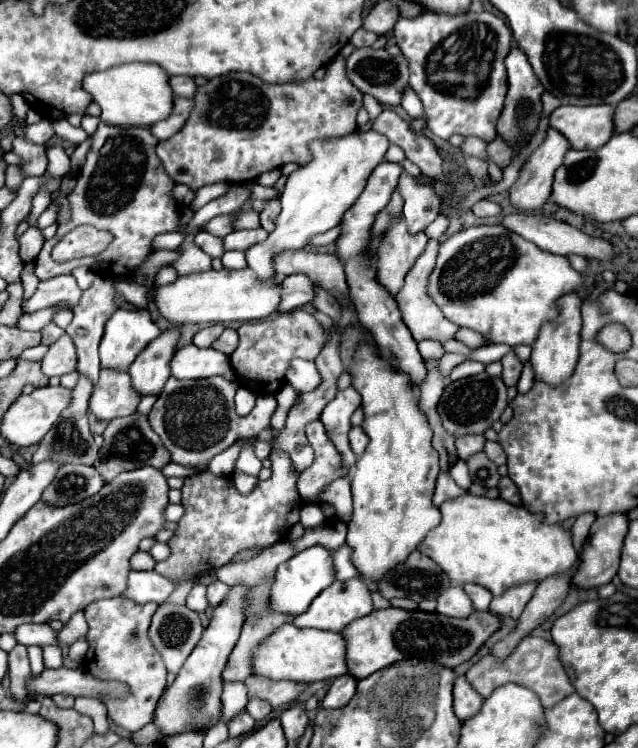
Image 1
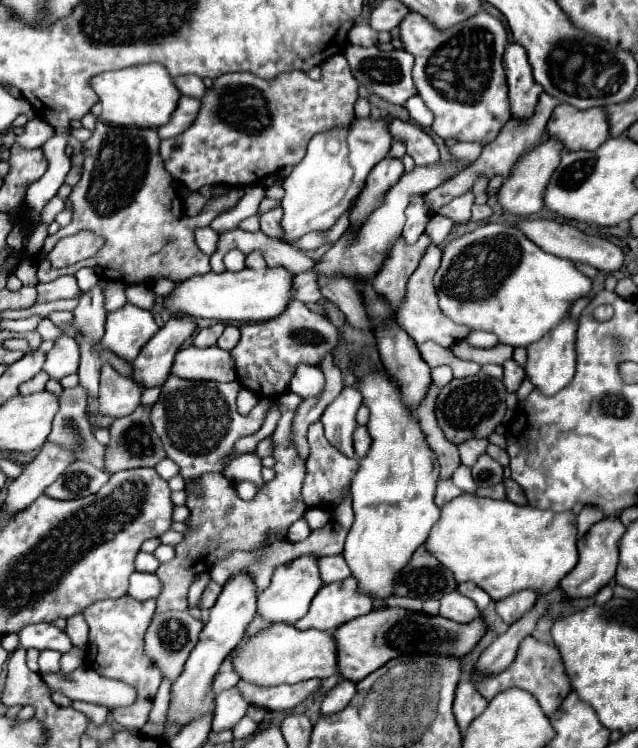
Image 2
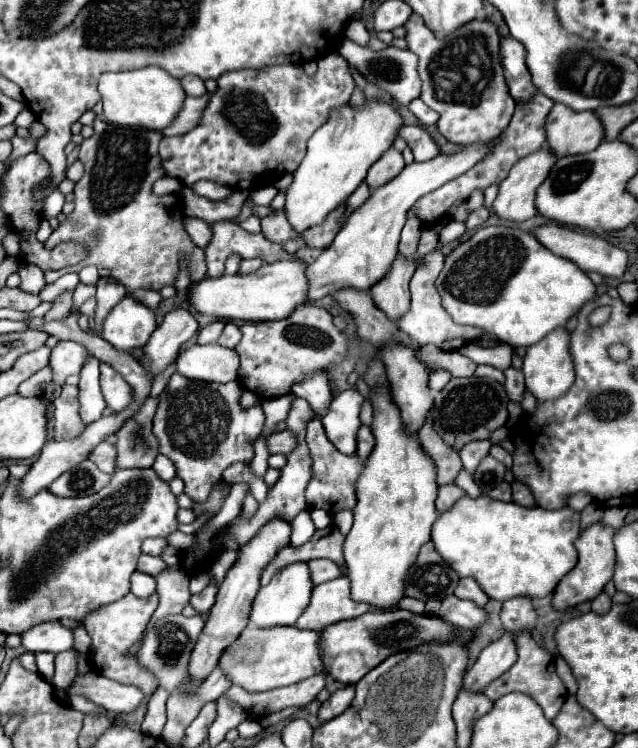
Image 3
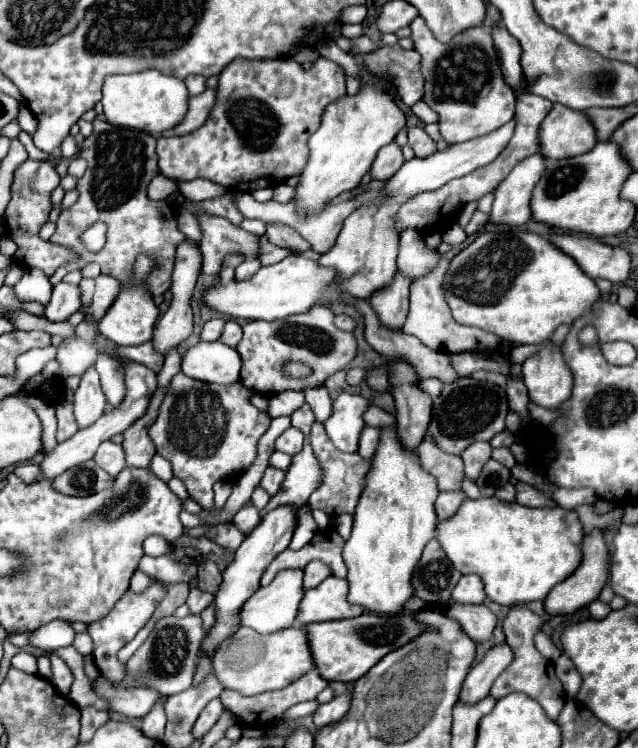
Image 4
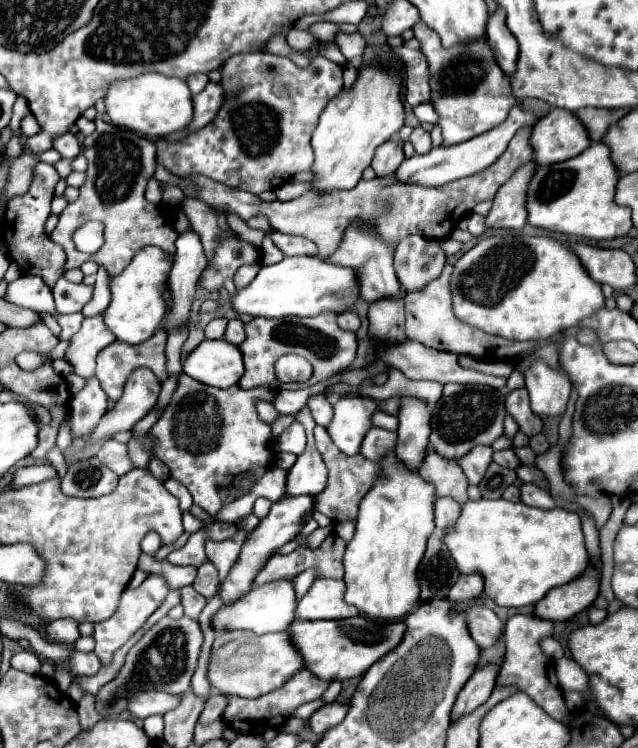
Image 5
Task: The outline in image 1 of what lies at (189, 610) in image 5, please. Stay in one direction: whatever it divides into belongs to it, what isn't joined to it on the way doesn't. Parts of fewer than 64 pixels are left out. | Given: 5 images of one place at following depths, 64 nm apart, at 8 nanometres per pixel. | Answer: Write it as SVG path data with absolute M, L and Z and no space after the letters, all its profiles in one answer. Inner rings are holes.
M214 582L208 586L208 602L212 608L216 608L226 596L228 596L228 590L230 586L226 586L224 582Z

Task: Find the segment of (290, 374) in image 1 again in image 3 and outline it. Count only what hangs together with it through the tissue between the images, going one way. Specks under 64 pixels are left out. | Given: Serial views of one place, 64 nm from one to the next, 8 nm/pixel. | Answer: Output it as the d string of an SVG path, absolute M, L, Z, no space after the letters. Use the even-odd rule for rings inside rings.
M314 372L312 376L308 376L302 382L294 384L292 394L308 400L312 410L318 416L324 416L324 412L328 412L328 406L330 406L330 400L332 400L326 372Z

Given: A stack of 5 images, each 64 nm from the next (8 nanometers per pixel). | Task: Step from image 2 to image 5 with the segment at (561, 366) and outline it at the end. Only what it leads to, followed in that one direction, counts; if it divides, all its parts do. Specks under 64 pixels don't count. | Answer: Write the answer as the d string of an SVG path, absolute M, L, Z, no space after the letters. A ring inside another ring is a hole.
M534 360L524 372L530 392L530 406L536 416L562 416L570 398L572 382L564 370L550 368L544 360Z

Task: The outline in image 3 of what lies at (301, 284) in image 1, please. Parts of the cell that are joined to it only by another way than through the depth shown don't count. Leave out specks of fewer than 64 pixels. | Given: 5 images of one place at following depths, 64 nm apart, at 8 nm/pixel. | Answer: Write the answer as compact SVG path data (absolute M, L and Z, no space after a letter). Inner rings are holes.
M492 142L470 144L470 146L464 146L464 150L458 154L450 154L450 156L438 154L428 162L412 162L392 182L374 190L370 198L358 210L352 212L346 226L336 234L334 242L316 258L316 262L308 264L306 268L308 300L310 302L320 300L322 296L332 294L332 290L338 290L344 286L370 290L372 284L376 284L376 280L384 278L384 274L392 266L392 258L396 258L400 232L404 228L408 208L412 208L414 202L424 194L468 172L468 168L472 168L478 160L484 158L484 152L488 152L488 148L492 148Z

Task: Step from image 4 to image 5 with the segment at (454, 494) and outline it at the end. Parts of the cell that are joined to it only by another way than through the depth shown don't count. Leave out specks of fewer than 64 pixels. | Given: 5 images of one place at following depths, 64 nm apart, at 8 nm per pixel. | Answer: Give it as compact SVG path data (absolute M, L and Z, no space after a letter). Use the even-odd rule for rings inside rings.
M442 496L436 500L434 504L434 514L436 514L436 528L438 532L446 532L460 516L460 504L454 500L454 498L448 498L448 496Z

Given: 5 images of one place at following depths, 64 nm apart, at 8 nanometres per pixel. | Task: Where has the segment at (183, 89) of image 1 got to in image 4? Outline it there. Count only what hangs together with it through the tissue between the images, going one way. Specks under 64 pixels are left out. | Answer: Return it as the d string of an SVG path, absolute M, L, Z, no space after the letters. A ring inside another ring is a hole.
M188 76L184 80L184 84L186 84L190 96L198 96L198 94L202 94L206 90L206 78L204 76Z

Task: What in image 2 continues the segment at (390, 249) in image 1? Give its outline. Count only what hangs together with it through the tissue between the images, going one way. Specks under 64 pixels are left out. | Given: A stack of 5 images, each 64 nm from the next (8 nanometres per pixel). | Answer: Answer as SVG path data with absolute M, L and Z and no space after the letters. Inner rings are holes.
M422 234L416 244L406 244L400 236L376 276L372 276L372 286L376 286L376 292L380 292L392 304L394 310L398 310L408 276L416 270L416 264L420 262L420 256L424 254L430 242L432 240L428 238L428 234Z

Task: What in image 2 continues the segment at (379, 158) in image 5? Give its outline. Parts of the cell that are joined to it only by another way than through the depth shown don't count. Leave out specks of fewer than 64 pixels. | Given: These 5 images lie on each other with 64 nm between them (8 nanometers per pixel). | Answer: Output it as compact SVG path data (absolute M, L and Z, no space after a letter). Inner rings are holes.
M390 156L372 168L372 176L368 176L364 190L360 192L356 204L348 214L352 228L364 224L364 220L384 202L386 192L392 188L392 184L400 180L402 174L404 174L402 160L392 160Z

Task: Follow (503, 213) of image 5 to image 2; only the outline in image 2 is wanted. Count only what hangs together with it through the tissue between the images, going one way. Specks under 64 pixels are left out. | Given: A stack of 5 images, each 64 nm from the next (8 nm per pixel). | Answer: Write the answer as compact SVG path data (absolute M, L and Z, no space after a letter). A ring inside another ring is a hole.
M548 138L544 144L540 144L538 148L534 148L520 164L518 168L514 170L512 178L508 178L500 192L498 192L498 198L500 198L500 206L520 218L526 218L530 214L536 214L544 208L544 192L546 192L546 186L548 186L548 180L552 176L552 172L558 168L560 164L560 152L564 150L564 146L560 144L560 140L556 138Z

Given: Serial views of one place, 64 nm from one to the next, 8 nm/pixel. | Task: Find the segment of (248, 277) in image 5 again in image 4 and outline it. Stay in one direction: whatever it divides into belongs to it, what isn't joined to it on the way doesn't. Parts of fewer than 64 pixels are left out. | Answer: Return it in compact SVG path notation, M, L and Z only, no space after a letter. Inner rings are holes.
M254 258L254 260L244 260L244 262L236 268L236 278L238 278L238 280L246 280L246 278L252 276L258 268L260 268L260 260L258 260L258 258Z

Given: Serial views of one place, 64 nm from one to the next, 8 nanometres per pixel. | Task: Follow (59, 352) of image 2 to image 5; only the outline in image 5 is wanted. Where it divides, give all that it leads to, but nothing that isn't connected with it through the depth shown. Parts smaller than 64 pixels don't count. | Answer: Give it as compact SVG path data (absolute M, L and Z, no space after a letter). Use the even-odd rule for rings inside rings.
M102 316L84 318L82 328L70 338L70 346L64 354L64 360L74 368L74 374L88 378L96 370L96 354L112 344L116 338L104 328Z

